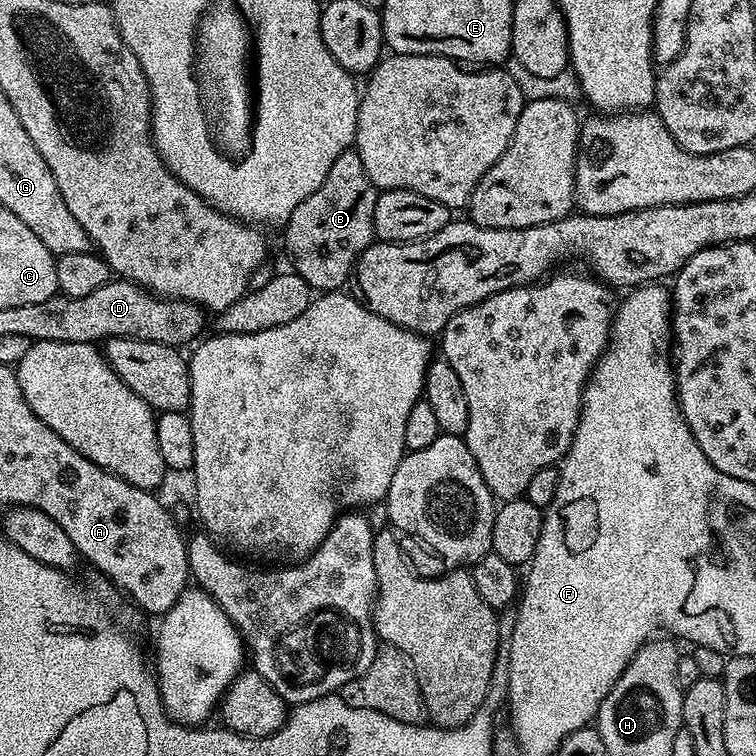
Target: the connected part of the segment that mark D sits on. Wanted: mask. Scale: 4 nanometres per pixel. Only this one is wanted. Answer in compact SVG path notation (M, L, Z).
M119 278L102 285L94 294L82 298L54 295L46 302L34 302L18 309L18 331L32 342L61 340L62 342L104 342L114 336L125 336L159 344L191 345L201 335L205 313L185 300L167 300L139 284L129 284Z

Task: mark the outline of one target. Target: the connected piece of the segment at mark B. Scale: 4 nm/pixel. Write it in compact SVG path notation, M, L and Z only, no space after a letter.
M349 150L343 152L338 158L334 158L334 162L330 166L328 176L322 182L322 186L318 186L318 190L314 190L314 194L310 194L302 202L298 202L298 206L294 206L294 210L288 215L284 228L284 244L288 247L288 256L292 259L291 267L304 279L306 283L314 290L319 290L321 293L334 292L345 287L344 283L349 283L350 277L353 275L356 260L359 256L368 249L369 244L373 243L374 233L372 231L372 215L374 214L374 206L378 189L374 182L370 182L370 174L366 174L366 166L362 164L362 158L356 151Z

